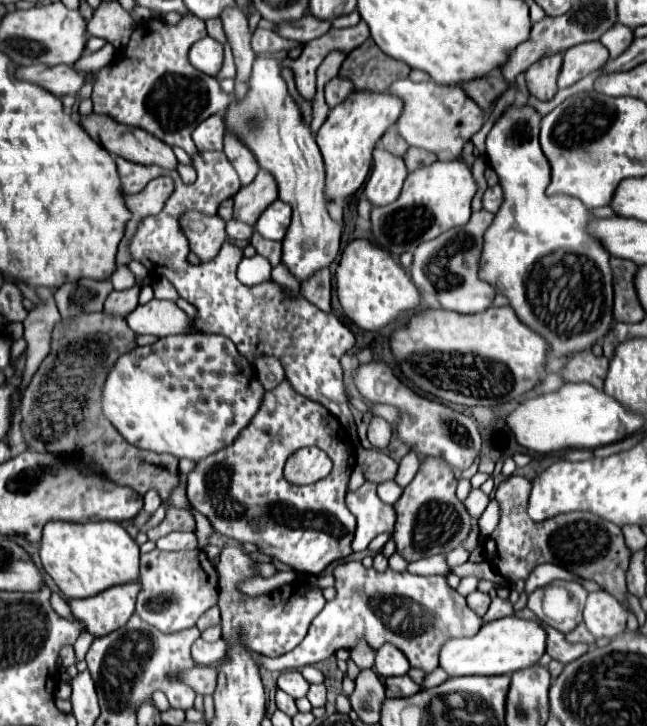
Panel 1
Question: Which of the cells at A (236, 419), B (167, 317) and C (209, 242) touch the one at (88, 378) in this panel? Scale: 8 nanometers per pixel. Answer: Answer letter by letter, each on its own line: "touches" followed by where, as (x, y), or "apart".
A: touches (114, 426)
B: touches (129, 327)
C: apart

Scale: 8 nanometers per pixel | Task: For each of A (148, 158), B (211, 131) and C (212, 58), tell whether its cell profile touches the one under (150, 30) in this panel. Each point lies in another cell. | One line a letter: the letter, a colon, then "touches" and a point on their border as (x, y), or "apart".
A: touches (134, 126)
B: touches (197, 126)
C: touches (191, 63)

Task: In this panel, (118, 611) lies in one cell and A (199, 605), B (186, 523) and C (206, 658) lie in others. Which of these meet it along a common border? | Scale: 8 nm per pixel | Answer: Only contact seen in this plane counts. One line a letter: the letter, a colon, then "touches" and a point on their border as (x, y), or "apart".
A: touches (137, 595)
B: apart
C: apart

